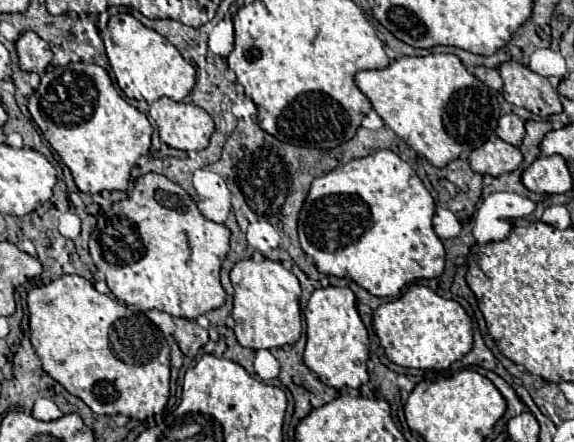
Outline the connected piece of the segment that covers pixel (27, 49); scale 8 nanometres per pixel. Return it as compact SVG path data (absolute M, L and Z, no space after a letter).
M26 31L16 41L16 51L22 71L44 73L46 65L52 61L52 51L46 41L42 41L34 31Z

